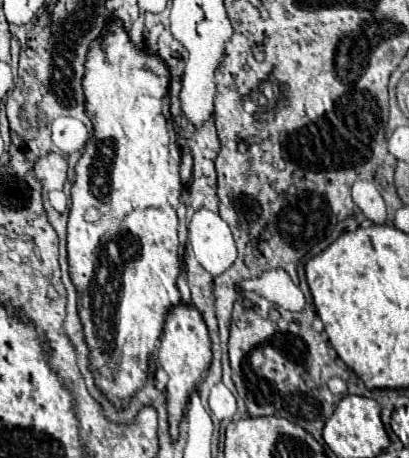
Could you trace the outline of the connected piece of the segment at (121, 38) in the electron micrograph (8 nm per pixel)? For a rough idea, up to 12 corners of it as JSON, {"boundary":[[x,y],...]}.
{"boundary":[[121,21],[89,45],[71,279],[115,405],[211,365],[179,303],[169,69]]}

